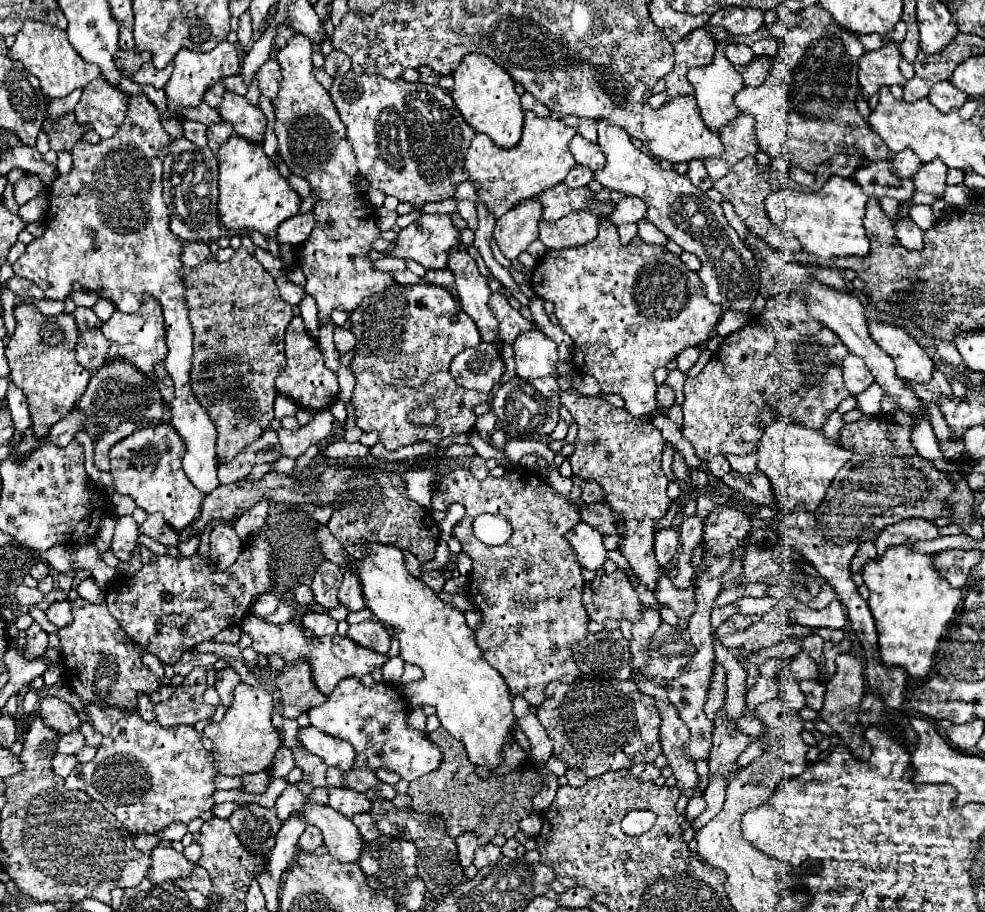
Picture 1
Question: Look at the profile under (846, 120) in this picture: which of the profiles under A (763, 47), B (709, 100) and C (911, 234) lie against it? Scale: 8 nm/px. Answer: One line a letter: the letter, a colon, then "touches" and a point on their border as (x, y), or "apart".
A: touches (777, 49)
B: touches (734, 103)
C: apart

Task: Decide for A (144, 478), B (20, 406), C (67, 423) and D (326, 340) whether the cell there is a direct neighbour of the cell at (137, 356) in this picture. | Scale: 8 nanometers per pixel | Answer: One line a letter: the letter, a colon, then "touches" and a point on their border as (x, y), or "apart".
A: apart
B: apart
C: apart
D: apart

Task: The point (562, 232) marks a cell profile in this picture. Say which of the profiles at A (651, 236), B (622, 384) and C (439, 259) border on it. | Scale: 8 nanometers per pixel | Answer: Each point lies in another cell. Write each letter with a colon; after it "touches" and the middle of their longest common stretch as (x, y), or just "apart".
A: apart
B: touches (581, 244)
C: apart

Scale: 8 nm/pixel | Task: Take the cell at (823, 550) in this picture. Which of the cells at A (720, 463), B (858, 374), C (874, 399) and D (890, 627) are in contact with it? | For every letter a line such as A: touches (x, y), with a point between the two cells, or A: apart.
A: apart
B: apart
C: touches (871, 416)
D: touches (879, 644)

